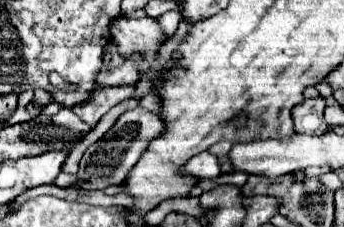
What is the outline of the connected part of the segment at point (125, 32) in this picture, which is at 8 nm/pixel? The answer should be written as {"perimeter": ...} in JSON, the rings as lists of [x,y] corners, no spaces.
{"perimeter":[[[151,17],[115,19],[111,23],[111,39],[117,45],[117,51],[123,59],[131,57],[133,53],[139,53],[143,57],[139,65],[139,79],[155,67],[157,53],[161,45],[167,41],[157,19],[151,19]]]}

